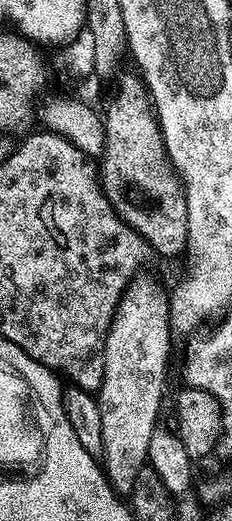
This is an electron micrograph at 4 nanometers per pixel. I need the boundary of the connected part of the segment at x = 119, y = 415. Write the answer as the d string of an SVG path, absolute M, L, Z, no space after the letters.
M133 277L125 285L112 314L112 323L108 326L108 335L104 339L104 376L100 382L98 398L102 413L102 441L104 453L102 470L111 484L112 490L120 497L131 496L134 480L148 462L150 433L158 426L156 419L160 415L160 402L164 399L164 381L168 377L168 354L172 351L174 332L168 321L168 301L170 295L156 279Z

